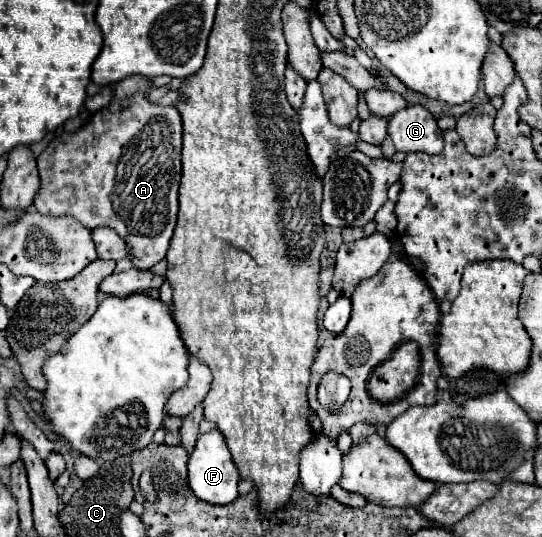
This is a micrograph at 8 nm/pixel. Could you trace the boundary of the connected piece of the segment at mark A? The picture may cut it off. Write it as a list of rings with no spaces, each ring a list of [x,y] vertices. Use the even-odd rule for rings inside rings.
[[[132,76],[132,78],[126,78],[122,82],[116,84],[116,96],[112,100],[112,104],[108,108],[102,108],[98,110],[88,122],[84,124],[80,130],[76,132],[62,132],[60,138],[54,138],[48,148],[38,156],[38,170],[40,170],[40,190],[34,198],[34,206],[40,214],[48,214],[48,216],[74,216],[78,222],[82,222],[86,228],[94,230],[98,226],[108,226],[112,230],[118,232],[118,236],[126,242],[128,246],[128,258],[132,260],[134,268],[138,270],[148,270],[152,268],[154,264],[158,264],[160,260],[164,260],[166,252],[168,252],[168,246],[170,246],[170,238],[172,238],[172,232],[174,232],[174,226],[176,226],[176,214],[178,214],[178,186],[180,186],[180,170],[182,170],[182,122],[180,122],[180,114],[174,110],[174,106],[158,106],[158,104],[152,104],[146,100],[146,92],[150,92],[150,80],[148,78],[140,78],[140,76]],[[124,98],[132,98],[132,106],[122,110],[118,104],[120,100]]]

